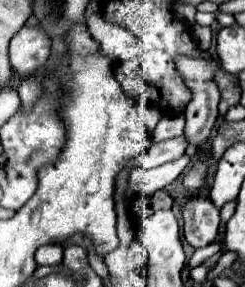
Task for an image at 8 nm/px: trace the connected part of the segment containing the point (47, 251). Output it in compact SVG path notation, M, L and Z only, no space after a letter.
M49 244L49 246L41 246L35 254L35 260L39 266L55 266L61 264L63 258L63 246L61 244Z

